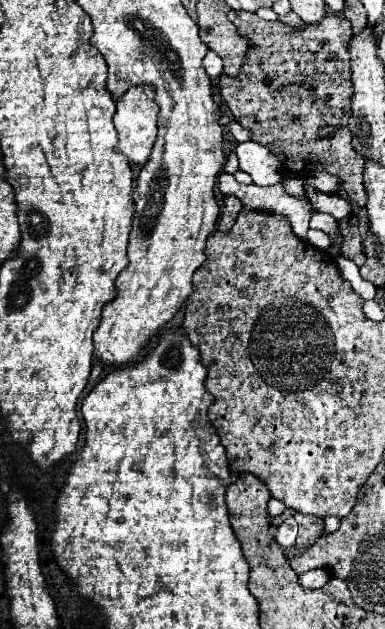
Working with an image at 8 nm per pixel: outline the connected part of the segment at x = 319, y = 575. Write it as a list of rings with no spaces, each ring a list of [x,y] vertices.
[[[315,568],[315,570],[307,570],[307,572],[299,574],[299,584],[307,590],[323,588],[327,582],[329,582],[329,572],[323,568]]]

